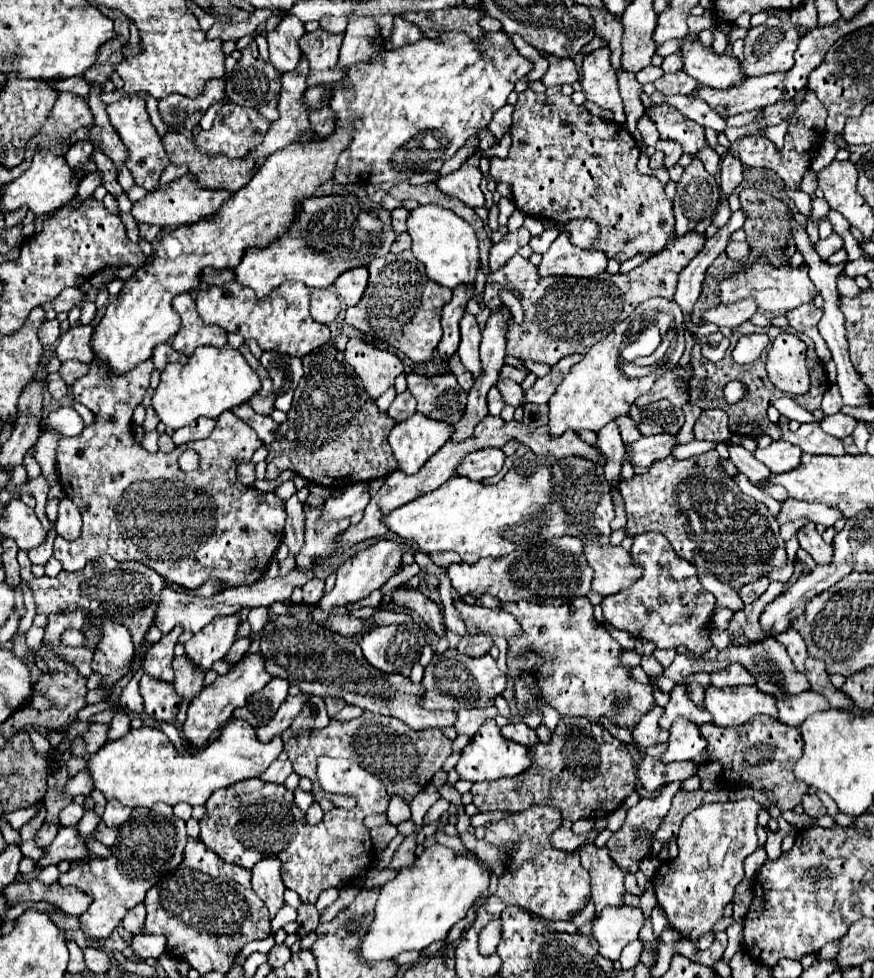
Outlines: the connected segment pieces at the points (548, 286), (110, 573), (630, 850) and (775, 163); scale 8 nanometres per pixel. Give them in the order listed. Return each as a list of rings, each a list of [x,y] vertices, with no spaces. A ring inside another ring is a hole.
[[[691,231],[683,237],[677,237],[677,241],[667,245],[665,251],[643,261],[627,275],[599,273],[591,279],[539,279],[531,261],[523,259],[521,255],[513,255],[499,271],[489,273],[483,299],[485,305],[495,311],[495,307],[501,307],[501,287],[519,289],[523,297],[521,307],[525,311],[525,321],[521,325],[515,325],[513,319],[509,321],[507,355],[553,367],[561,357],[587,353],[593,343],[607,337],[617,323],[625,321],[639,303],[651,297],[663,297],[671,301],[681,269],[687,267],[687,263],[703,249],[705,239],[705,235]]]
[[[19,549],[17,560],[20,565],[20,576],[22,582],[31,585],[35,607],[37,613],[73,613],[77,609],[85,613],[95,613],[95,617],[105,617],[115,623],[125,625],[131,631],[133,643],[139,649],[139,643],[153,621],[157,607],[161,603],[161,589],[171,587],[157,571],[151,567],[137,563],[137,561],[127,561],[119,563],[111,557],[101,557],[97,561],[91,561],[83,571],[61,571],[57,577],[39,577],[33,576],[31,568],[32,563],[27,555],[27,551]]]
[[[679,781],[667,783],[667,785],[659,791],[659,795],[657,795],[655,799],[641,799],[635,807],[631,807],[631,809],[627,811],[627,817],[625,817],[621,829],[615,831],[613,837],[611,837],[609,843],[607,843],[607,847],[609,847],[609,851],[611,851],[611,859],[617,863],[617,867],[619,867],[621,871],[637,873],[639,863],[651,855],[651,845],[653,845],[653,841],[655,841],[655,831],[657,831],[659,825],[663,823],[663,819],[665,819],[669,807],[671,807],[671,799],[673,799],[673,795],[675,795],[679,789],[681,789],[681,783],[679,783]]]
[[[807,89],[802,103],[803,107],[799,107],[794,100],[783,100],[779,101],[775,107],[765,107],[763,109],[765,123],[781,123],[783,119],[789,119],[789,131],[785,135],[783,149],[778,149],[774,143],[763,136],[746,136],[738,146],[739,159],[743,161],[743,165],[773,169],[787,183],[787,187],[791,187],[791,189],[797,189],[797,183],[809,171],[809,165],[815,159],[817,149],[821,147],[823,137],[825,137],[825,119],[827,119],[825,105],[809,89]]]

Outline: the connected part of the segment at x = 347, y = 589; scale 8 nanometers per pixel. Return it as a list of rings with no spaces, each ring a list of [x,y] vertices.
[[[381,539],[381,541],[377,541],[373,547],[355,553],[353,557],[349,557],[349,559],[337,569],[335,587],[333,587],[333,591],[331,591],[329,595],[321,597],[319,607],[325,609],[325,611],[331,611],[333,607],[341,607],[341,605],[345,605],[345,603],[363,601],[369,593],[373,593],[375,589],[381,589],[381,587],[387,583],[387,579],[399,569],[401,557],[403,557],[403,541],[401,541],[401,539]]]

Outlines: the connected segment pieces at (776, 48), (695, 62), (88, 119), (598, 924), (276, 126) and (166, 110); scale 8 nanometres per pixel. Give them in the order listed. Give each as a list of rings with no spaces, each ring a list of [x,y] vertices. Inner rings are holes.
[[[805,3],[803,7],[791,11],[789,21],[781,21],[777,17],[769,17],[763,25],[751,27],[745,37],[745,59],[741,63],[741,71],[745,75],[761,75],[767,71],[789,71],[793,67],[793,53],[799,45],[799,33],[797,25],[805,27],[817,27],[817,11],[813,3]]]
[[[699,39],[683,41],[679,47],[679,53],[683,57],[683,71],[687,75],[691,75],[693,79],[697,79],[697,83],[701,83],[701,85],[723,89],[723,87],[731,87],[735,83],[741,83],[745,79],[745,75],[739,71],[739,61],[735,57],[717,55],[709,45],[703,45]]]
[[[59,93],[59,99],[35,137],[35,143],[41,149],[59,151],[67,147],[65,141],[81,127],[93,127],[93,115],[87,101],[73,93]]]
[[[607,907],[603,915],[593,919],[593,937],[599,943],[599,951],[607,959],[617,961],[623,947],[639,937],[643,923],[645,917],[639,907]]]
[[[305,55],[301,57],[299,65],[297,65],[293,71],[283,73],[283,79],[281,79],[283,87],[281,87],[281,97],[279,97],[279,115],[281,115],[281,117],[279,117],[279,121],[271,123],[271,131],[267,131],[265,141],[263,141],[255,151],[251,151],[251,153],[247,155],[247,159],[255,159],[257,163],[259,163],[259,161],[265,161],[271,153],[275,153],[275,151],[283,149],[285,145],[293,143],[299,135],[307,135],[307,137],[311,135],[311,123],[309,123],[307,107],[305,107],[305,103],[303,103],[305,91],[309,89],[309,85],[307,85],[307,75],[309,75],[309,61],[307,61]]]
[[[213,79],[211,83],[207,83],[207,91],[199,95],[199,99],[183,99],[183,95],[169,95],[167,99],[161,99],[159,101],[161,119],[169,127],[173,125],[179,125],[185,129],[197,127],[205,111],[223,99],[225,95],[223,87],[225,87],[223,79]]]

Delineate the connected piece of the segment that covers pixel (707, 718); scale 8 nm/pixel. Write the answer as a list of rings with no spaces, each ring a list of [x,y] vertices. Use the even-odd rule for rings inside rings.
[[[677,685],[671,691],[671,699],[669,699],[669,703],[667,703],[665,711],[663,711],[663,717],[659,721],[659,727],[661,729],[669,729],[671,723],[677,717],[687,717],[687,719],[691,719],[697,725],[713,723],[713,717],[705,709],[695,707],[695,703],[691,703],[691,699],[685,695],[685,685]]]

